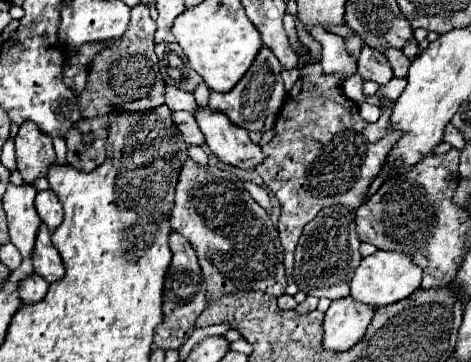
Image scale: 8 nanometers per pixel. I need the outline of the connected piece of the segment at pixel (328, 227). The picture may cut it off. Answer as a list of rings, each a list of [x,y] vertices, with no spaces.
[[[327,207],[317,215],[303,231],[297,251],[295,251],[295,269],[293,279],[301,291],[313,297],[343,299],[349,295],[349,283],[353,271],[361,263],[359,237],[355,231],[355,217],[345,207]]]

